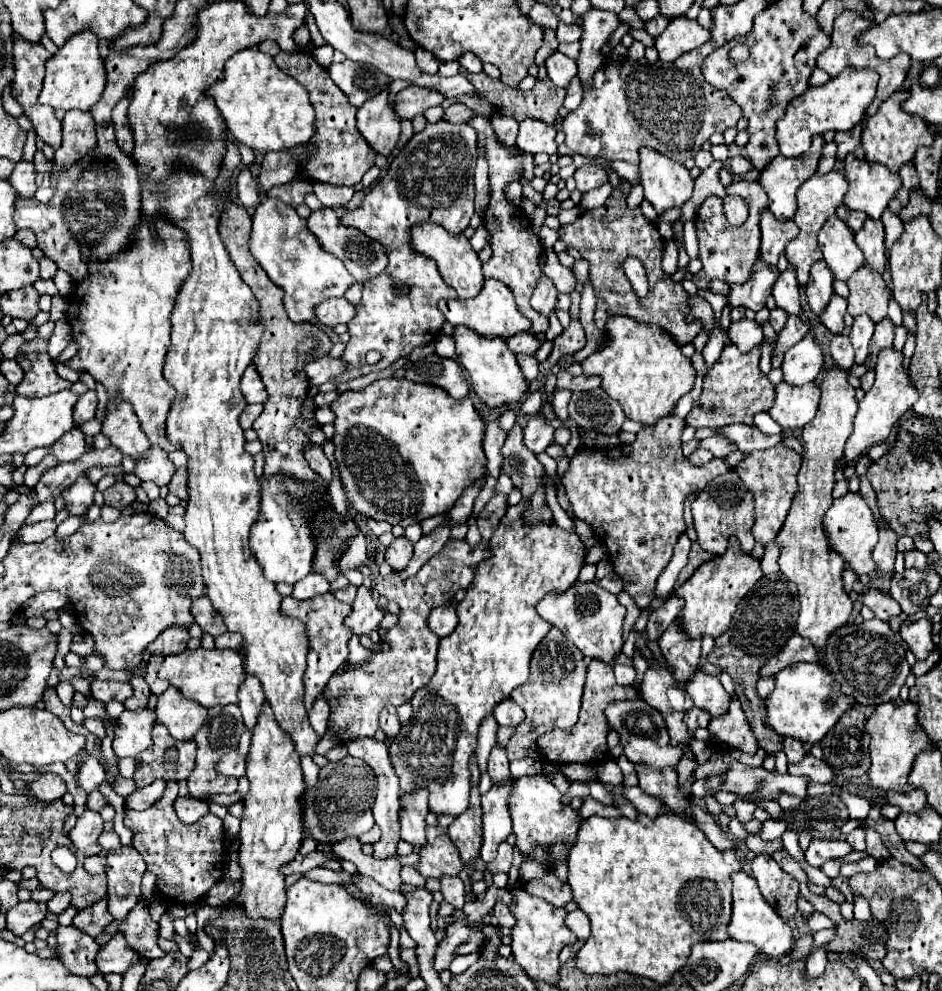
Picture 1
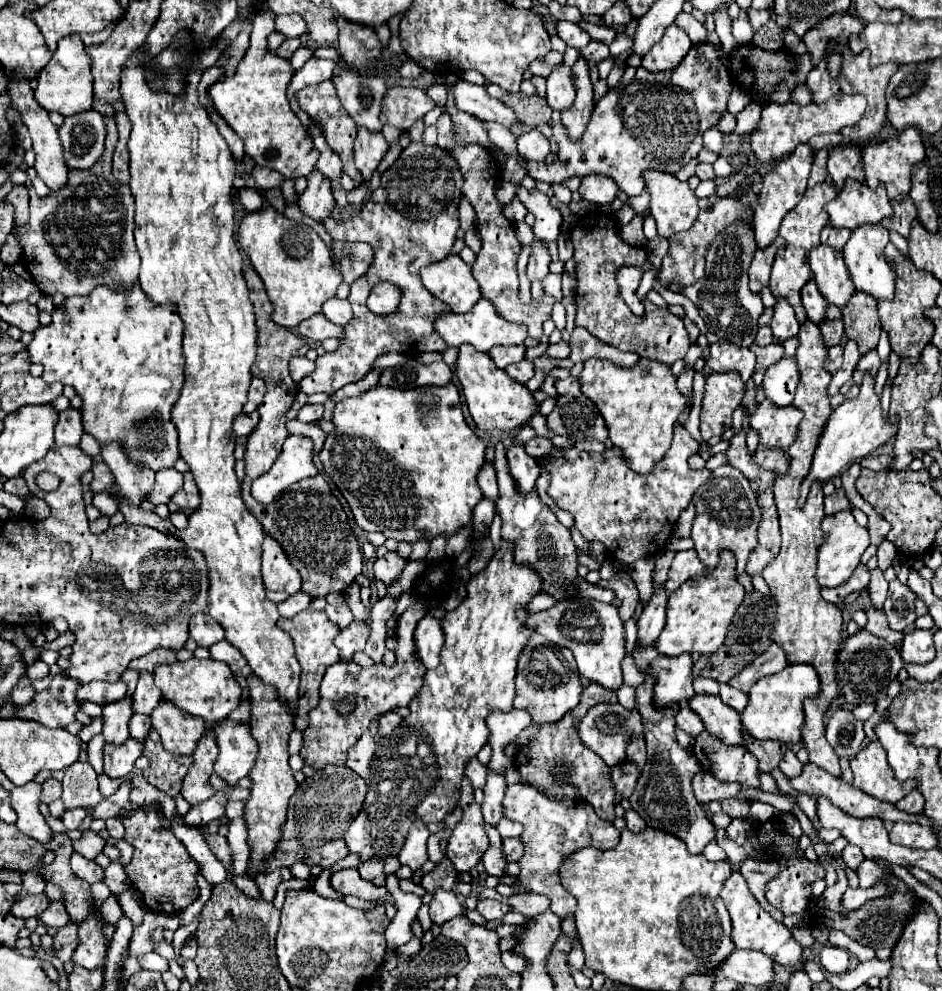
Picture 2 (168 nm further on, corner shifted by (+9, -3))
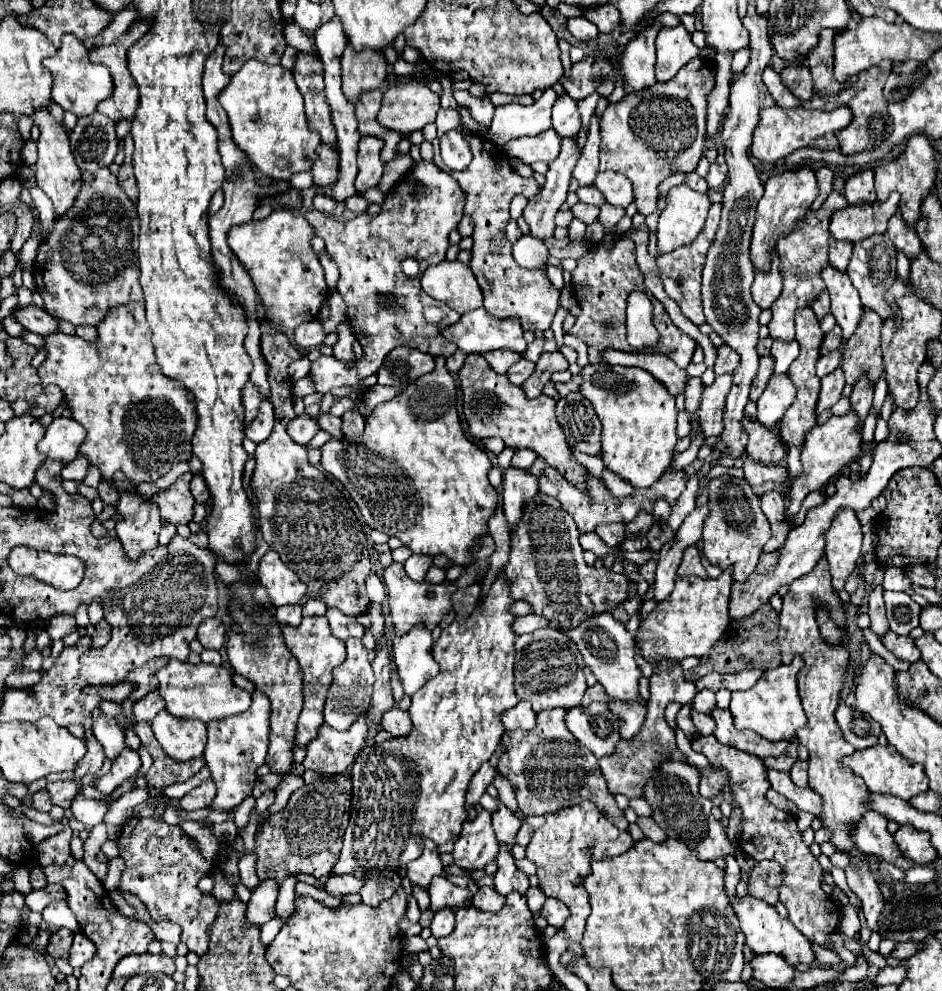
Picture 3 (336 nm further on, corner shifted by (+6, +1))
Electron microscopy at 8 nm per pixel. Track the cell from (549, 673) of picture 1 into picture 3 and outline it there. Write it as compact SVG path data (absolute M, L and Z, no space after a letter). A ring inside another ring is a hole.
M548 626L548 628L540 628L532 634L524 634L516 638L516 662L514 662L514 688L520 700L528 700L532 704L534 710L546 710L546 708L572 708L578 706L582 702L582 696L586 692L586 678L584 678L584 660L580 656L580 650L576 648L576 644L572 644L572 640L560 632L560 628Z

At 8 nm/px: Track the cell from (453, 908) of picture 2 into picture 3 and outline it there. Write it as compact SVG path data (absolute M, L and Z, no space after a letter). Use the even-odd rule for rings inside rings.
M448 910L436 912L434 920L430 924L430 930L432 930L434 938L442 938L442 936L452 934L452 930L454 930L454 912L448 912Z

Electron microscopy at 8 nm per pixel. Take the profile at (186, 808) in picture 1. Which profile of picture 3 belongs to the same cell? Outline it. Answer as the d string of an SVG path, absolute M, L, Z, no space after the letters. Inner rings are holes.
M262 690L252 692L252 706L248 712L242 712L240 716L228 716L228 720L220 720L216 724L206 724L208 726L208 744L204 750L204 760L210 770L210 778L218 786L216 800L212 802L214 810L228 810L236 808L244 798L252 794L254 782L256 782L256 770L266 762L266 750L268 750L268 732L270 732L270 700Z

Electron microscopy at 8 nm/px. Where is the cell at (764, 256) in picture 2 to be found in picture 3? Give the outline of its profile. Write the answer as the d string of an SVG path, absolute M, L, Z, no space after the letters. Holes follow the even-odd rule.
M774 252L770 270L768 272L756 270L754 284L752 284L752 296L754 296L754 302L762 310L768 310L772 306L772 302L780 296L780 292L782 292L782 274L778 270L778 258L776 258L776 252Z

